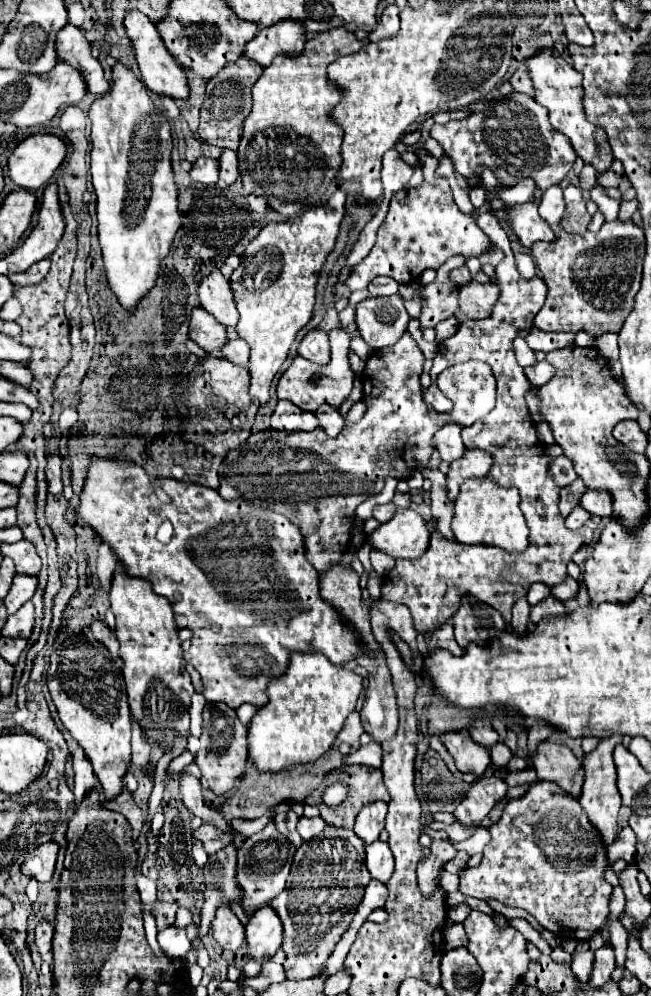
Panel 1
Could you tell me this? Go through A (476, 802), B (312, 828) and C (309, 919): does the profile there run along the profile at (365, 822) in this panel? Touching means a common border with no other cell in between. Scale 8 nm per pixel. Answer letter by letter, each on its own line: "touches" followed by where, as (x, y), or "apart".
A: apart
B: apart
C: touches (358, 837)

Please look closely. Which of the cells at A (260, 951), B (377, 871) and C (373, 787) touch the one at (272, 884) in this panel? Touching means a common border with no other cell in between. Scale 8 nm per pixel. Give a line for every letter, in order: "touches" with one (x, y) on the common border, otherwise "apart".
A: touches (258, 908)
B: apart
C: apart

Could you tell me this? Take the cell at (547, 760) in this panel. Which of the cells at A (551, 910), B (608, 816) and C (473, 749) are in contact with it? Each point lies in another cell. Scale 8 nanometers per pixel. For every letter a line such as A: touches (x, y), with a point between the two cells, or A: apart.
A: touches (559, 788)
B: touches (583, 778)
C: apart

